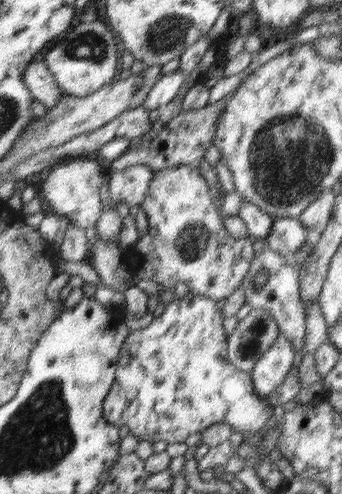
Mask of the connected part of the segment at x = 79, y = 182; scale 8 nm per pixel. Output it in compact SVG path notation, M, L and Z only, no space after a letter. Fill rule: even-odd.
M95 155L64 160L55 165L51 173L43 180L37 193L43 194L49 202L49 211L56 215L68 217L73 225L79 228L96 226L101 211L105 208L99 199L99 189L103 184L101 166L95 161Z

